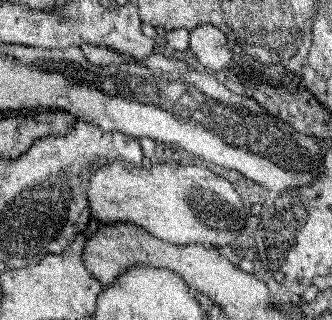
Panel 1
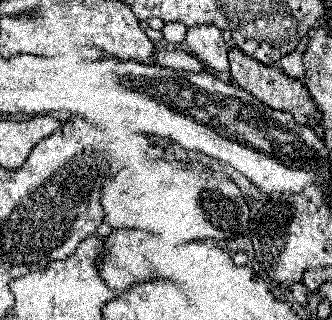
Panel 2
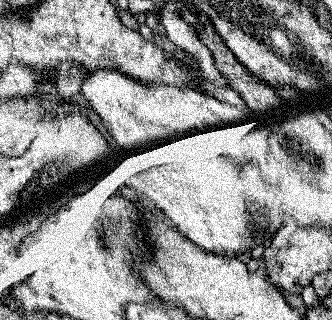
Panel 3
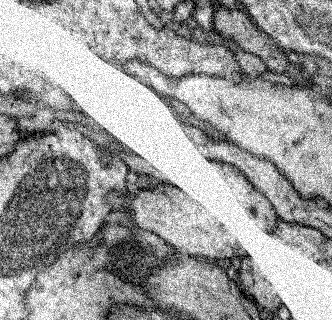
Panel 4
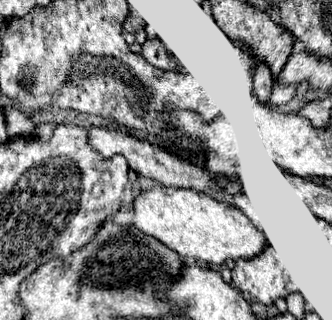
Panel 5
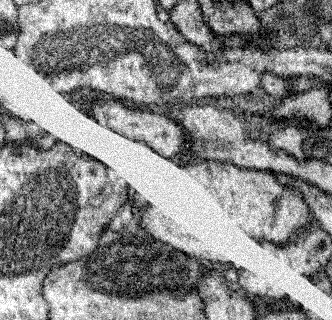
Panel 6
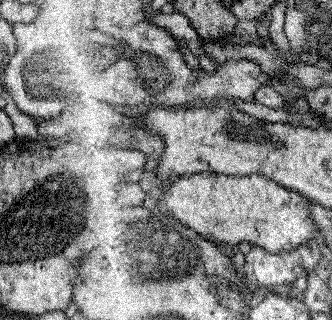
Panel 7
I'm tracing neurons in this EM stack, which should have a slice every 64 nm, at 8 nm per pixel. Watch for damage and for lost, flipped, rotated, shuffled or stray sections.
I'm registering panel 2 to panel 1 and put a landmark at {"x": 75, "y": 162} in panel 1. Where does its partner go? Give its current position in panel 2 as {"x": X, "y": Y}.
{"x": 79, "y": 168}

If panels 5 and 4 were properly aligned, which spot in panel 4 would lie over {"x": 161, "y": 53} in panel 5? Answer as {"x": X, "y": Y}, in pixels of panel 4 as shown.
{"x": 190, "y": 27}

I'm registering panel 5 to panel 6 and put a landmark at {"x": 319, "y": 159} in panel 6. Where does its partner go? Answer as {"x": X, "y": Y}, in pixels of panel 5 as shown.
{"x": 316, "y": 167}

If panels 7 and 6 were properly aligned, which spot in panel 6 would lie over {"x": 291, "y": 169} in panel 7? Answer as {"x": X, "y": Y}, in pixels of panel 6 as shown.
{"x": 301, "y": 163}

